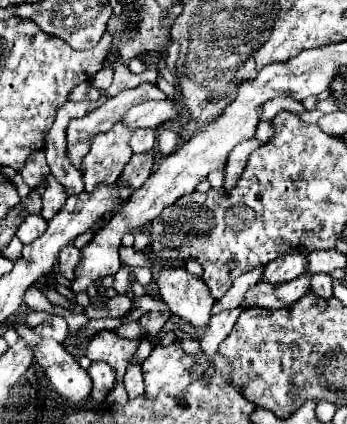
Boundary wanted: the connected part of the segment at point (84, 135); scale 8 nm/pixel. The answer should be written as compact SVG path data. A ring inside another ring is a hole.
M140 84L138 88L132 90L124 90L112 98L108 98L106 102L102 102L98 108L94 108L92 112L88 112L84 118L72 120L68 124L66 130L66 140L68 140L68 158L72 160L72 164L76 168L80 168L80 162L84 158L84 154L90 150L90 142L96 134L110 130L120 118L122 114L146 100L164 100L166 94L158 90L156 84Z

